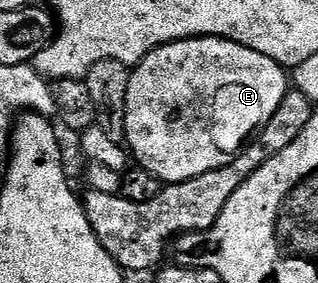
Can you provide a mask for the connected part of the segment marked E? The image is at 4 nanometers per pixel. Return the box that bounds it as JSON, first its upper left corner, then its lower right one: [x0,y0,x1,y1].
[124,38,290,184]

